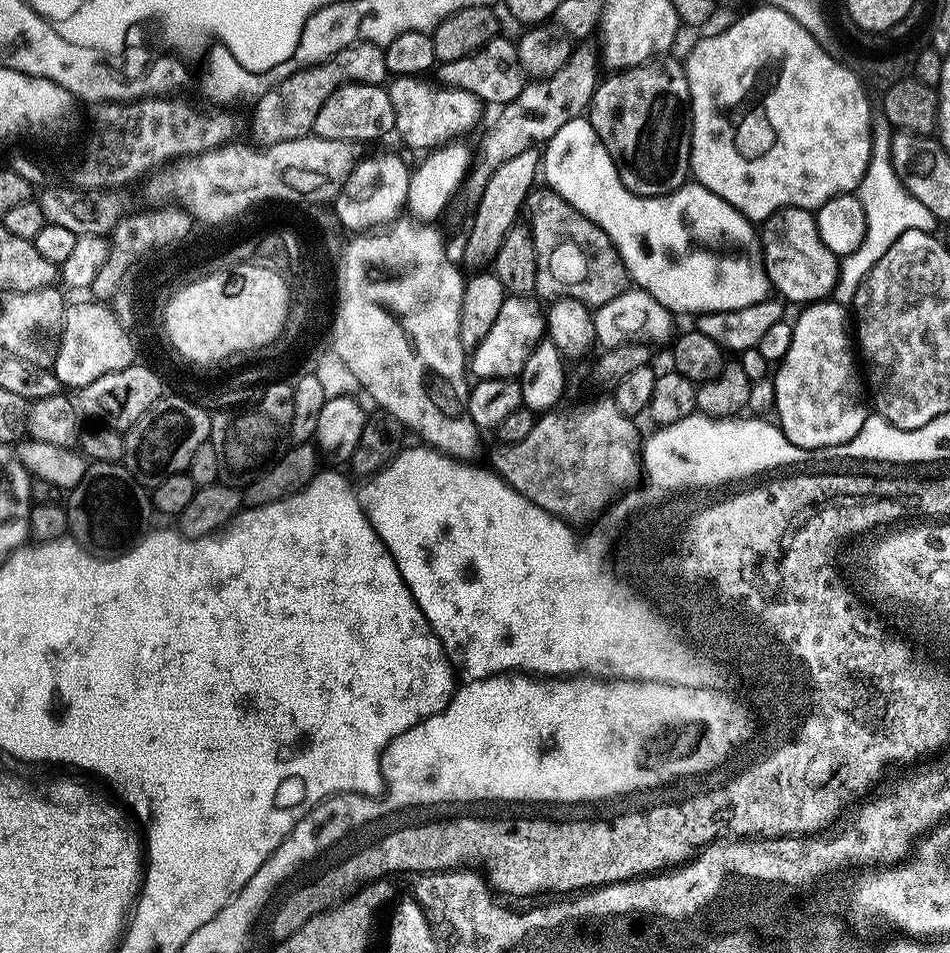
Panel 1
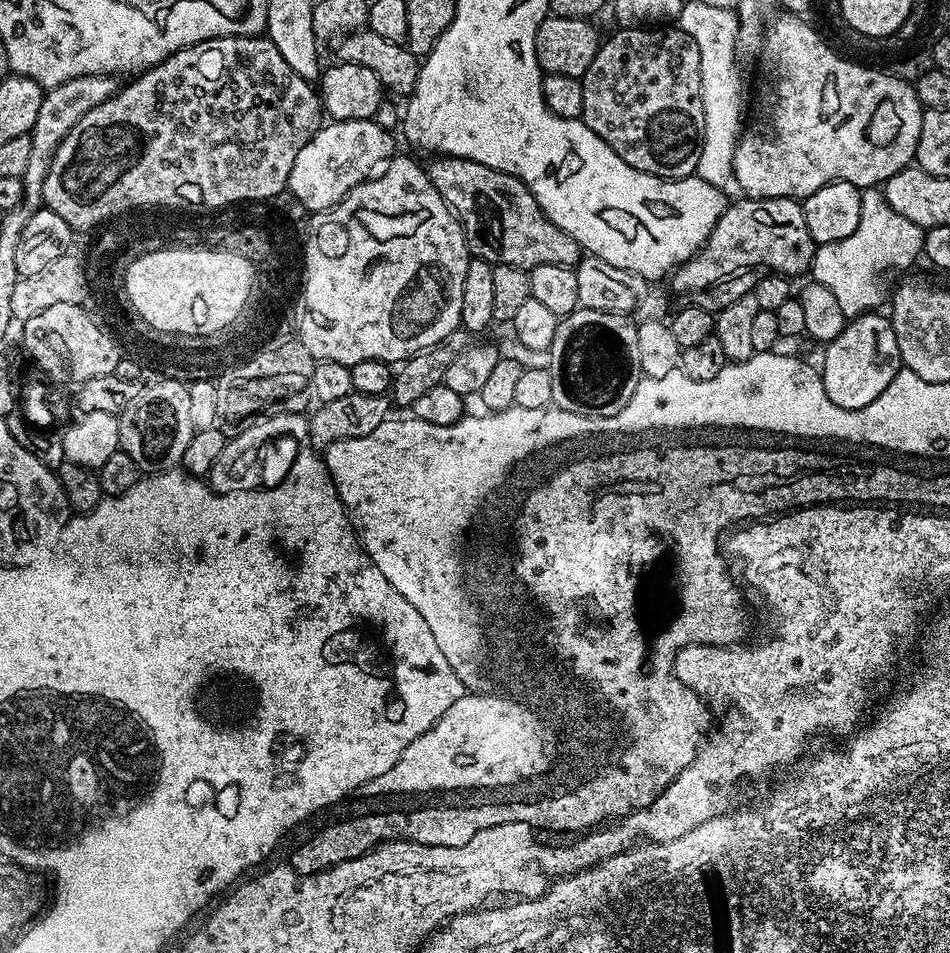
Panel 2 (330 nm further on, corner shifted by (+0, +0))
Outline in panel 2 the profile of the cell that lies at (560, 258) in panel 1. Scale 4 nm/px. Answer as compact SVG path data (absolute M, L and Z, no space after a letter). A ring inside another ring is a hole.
M441 155L429 160L432 161L426 164L426 171L432 179L434 190L438 190L445 204L455 212L464 231L464 240L475 259L486 260L491 265L505 264L525 270L537 268L539 264L570 268L580 263L582 249L578 241L554 226L554 222L550 222L550 218L538 206L534 194L516 176L499 172L473 160L462 160L457 156Z

